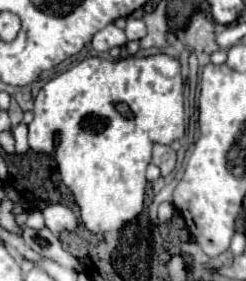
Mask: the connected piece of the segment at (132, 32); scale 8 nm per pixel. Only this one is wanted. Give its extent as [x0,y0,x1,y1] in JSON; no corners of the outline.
[124,17,146,41]

